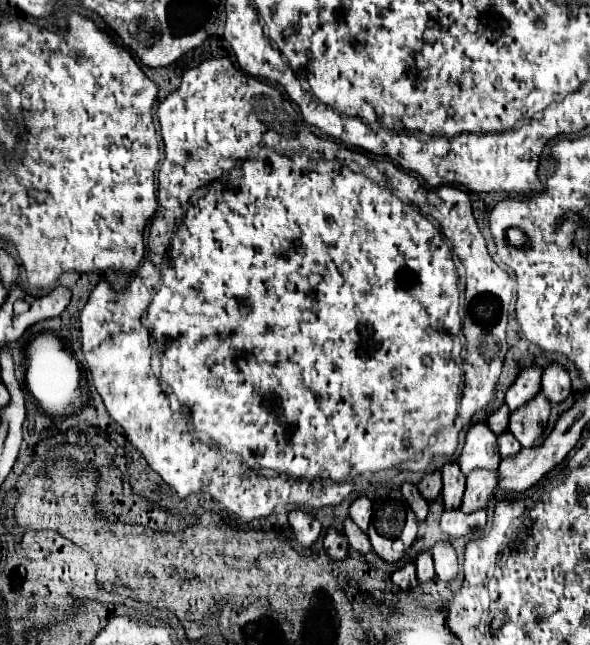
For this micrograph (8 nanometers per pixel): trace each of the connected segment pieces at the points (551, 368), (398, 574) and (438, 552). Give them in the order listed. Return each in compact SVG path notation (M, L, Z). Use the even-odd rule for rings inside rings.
M549 364L543 372L543 384L541 390L545 392L545 396L551 402L561 402L569 396L571 392L571 380L569 380L569 372L559 366L559 364Z
M407 562L405 566L397 568L397 570L393 572L393 582L395 582L399 588L413 588L413 586L417 586L415 564L413 564L413 562Z
M439 540L433 546L433 558L435 558L435 574L439 580L453 580L457 576L457 554L449 540Z

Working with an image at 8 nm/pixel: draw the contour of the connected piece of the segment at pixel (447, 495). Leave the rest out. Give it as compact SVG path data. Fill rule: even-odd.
M457 462L445 464L441 468L441 474L443 474L441 496L443 496L445 508L459 508L463 492L465 492L465 476L463 476L459 464Z

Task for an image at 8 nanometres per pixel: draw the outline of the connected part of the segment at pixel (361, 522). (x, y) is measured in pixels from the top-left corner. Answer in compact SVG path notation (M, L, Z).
M359 496L359 498L351 504L349 512L351 512L353 522L355 522L361 530L367 530L369 520L371 520L371 514L373 514L373 504L371 504L371 500L369 500L367 496Z

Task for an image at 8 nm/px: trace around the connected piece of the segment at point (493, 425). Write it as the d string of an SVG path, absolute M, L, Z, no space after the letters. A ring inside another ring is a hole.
M501 404L489 418L487 418L487 424L489 428L495 432L495 434L501 434L507 430L507 422L509 422L509 408L507 404Z

